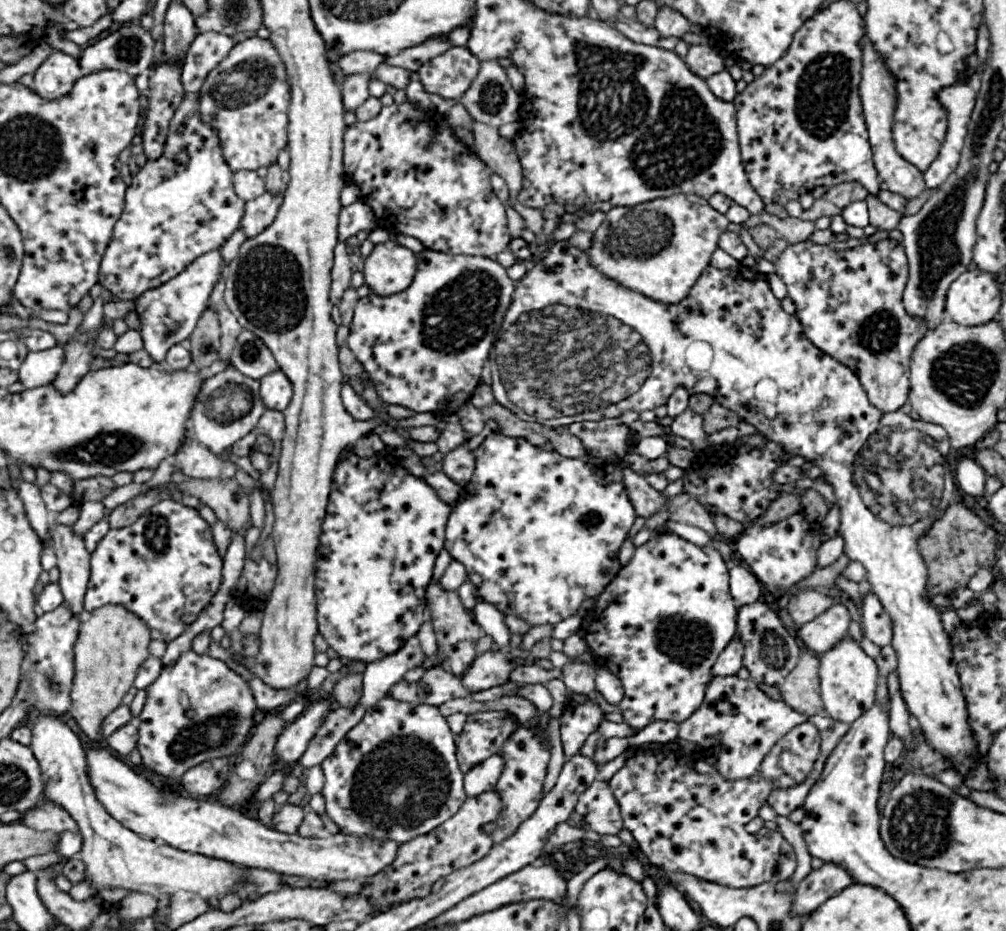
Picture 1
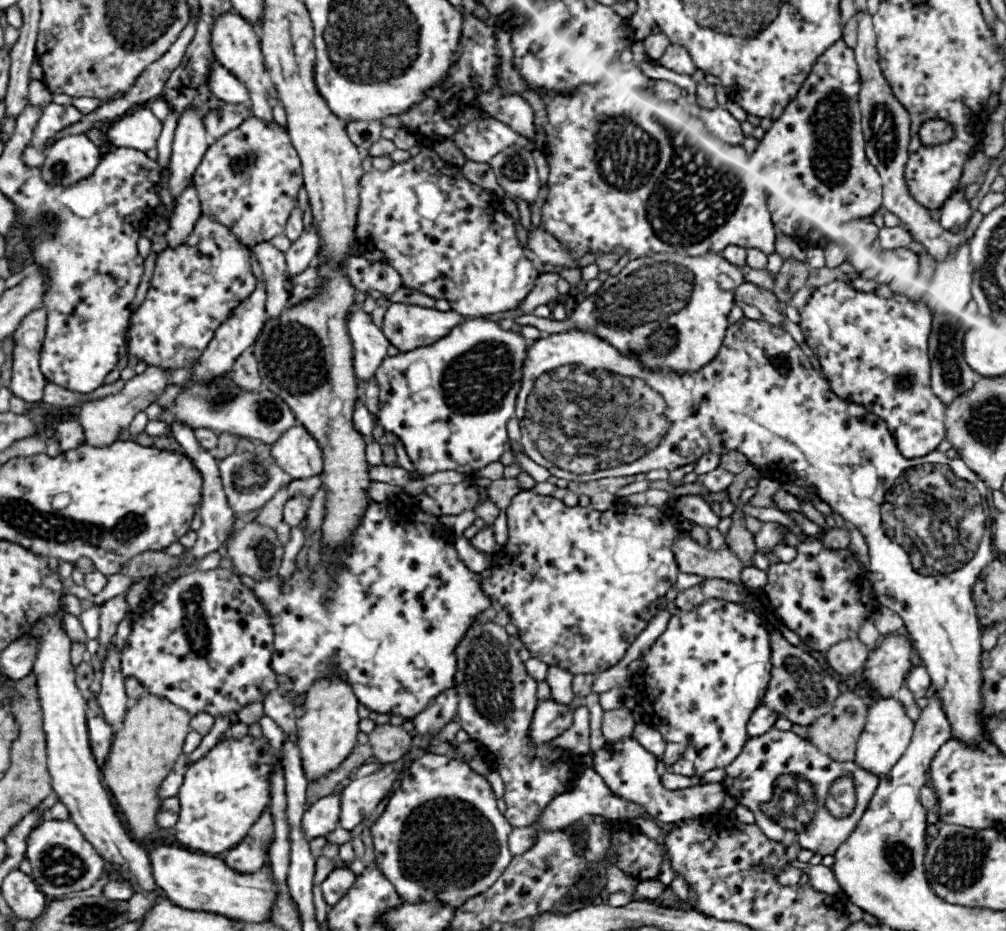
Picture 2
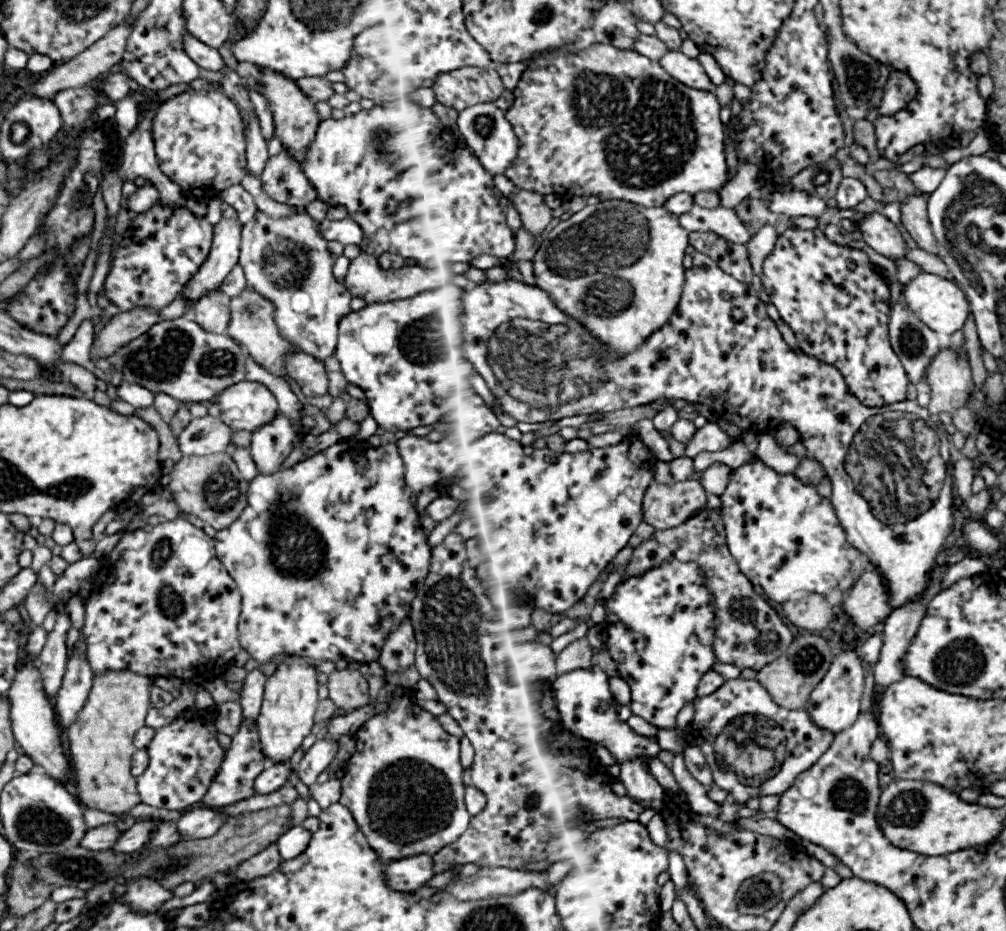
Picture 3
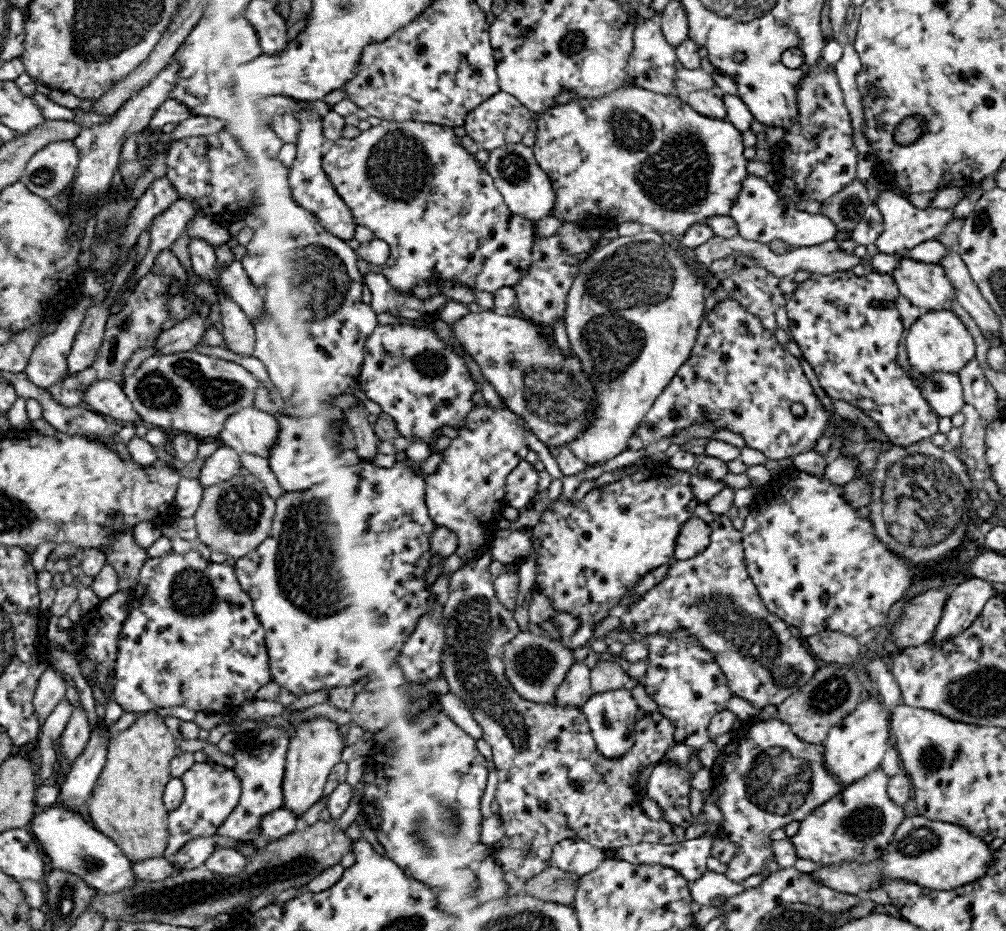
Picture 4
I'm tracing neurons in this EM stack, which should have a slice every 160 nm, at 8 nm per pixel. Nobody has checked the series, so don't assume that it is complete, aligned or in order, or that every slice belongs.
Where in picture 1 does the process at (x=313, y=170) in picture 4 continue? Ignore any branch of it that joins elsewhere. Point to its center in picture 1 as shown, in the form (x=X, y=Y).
(x=257, y=215)

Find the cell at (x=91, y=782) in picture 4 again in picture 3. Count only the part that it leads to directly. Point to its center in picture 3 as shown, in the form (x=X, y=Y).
(x=79, y=679)

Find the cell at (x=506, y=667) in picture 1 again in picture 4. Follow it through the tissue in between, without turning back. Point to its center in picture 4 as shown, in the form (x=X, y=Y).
(x=574, y=690)

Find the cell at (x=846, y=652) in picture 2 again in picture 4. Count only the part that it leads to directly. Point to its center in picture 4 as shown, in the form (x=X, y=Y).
(x=831, y=647)

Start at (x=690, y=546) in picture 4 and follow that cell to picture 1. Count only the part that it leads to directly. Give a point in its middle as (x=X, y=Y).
(x=646, y=502)

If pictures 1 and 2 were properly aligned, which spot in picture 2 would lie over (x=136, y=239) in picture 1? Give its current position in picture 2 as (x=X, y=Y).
(x=159, y=312)

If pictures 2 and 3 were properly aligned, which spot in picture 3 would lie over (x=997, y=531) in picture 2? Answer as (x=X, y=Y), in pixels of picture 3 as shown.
(x=958, y=478)

